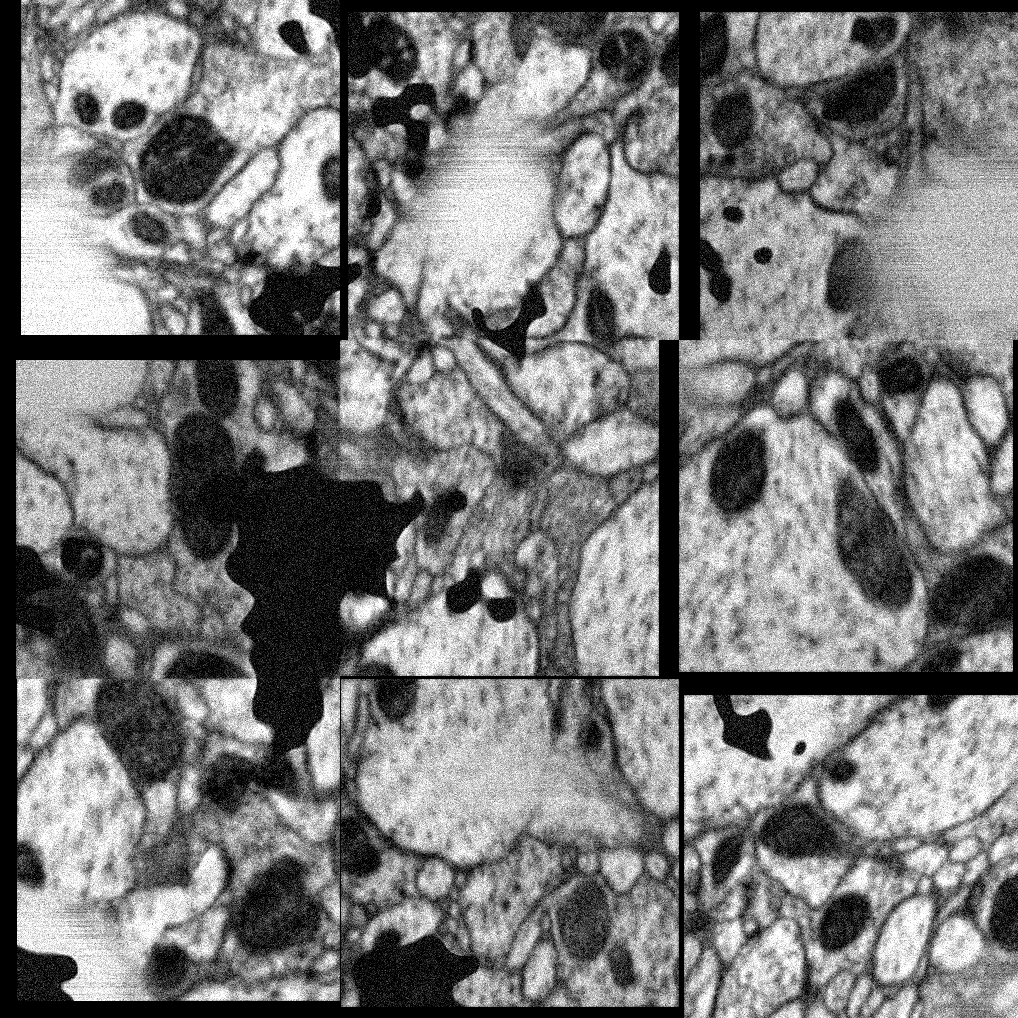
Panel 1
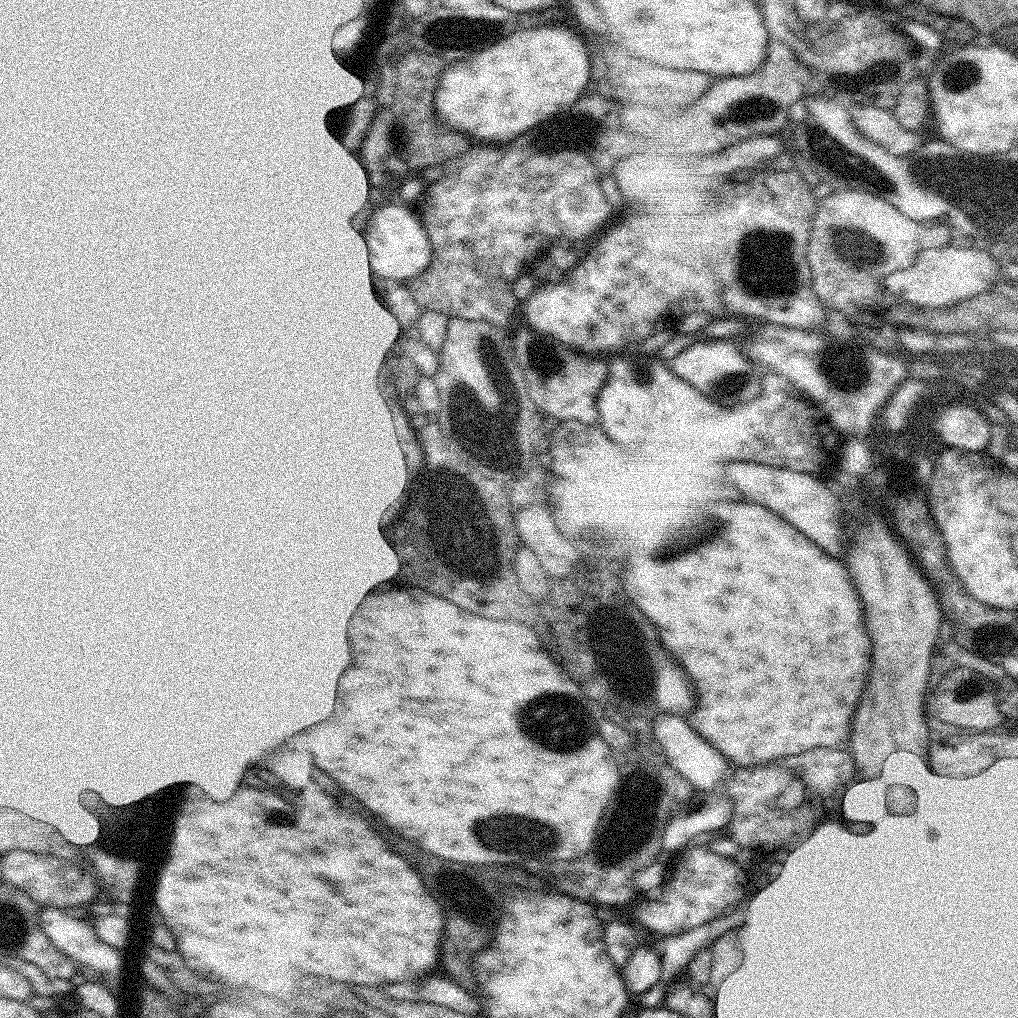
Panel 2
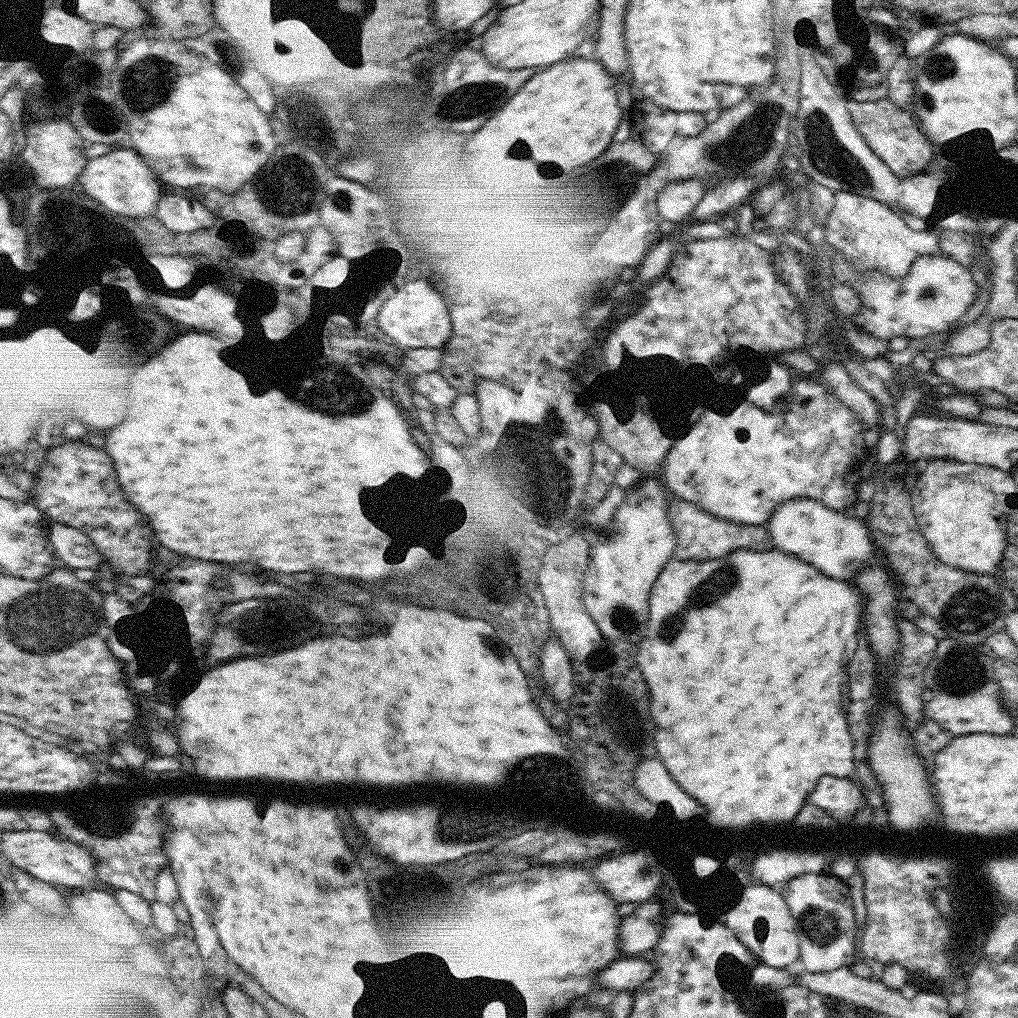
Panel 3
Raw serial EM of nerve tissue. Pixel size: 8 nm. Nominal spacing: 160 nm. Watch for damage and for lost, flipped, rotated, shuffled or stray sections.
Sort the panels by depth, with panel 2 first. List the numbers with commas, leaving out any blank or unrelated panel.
2, 3, 1

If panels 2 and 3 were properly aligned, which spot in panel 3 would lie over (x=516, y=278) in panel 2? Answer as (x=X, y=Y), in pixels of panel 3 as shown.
(x=579, y=312)

